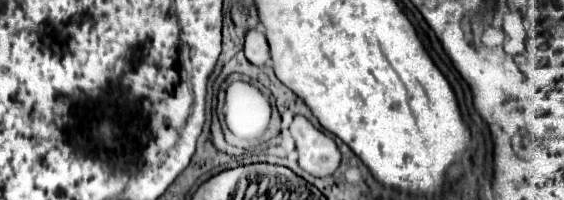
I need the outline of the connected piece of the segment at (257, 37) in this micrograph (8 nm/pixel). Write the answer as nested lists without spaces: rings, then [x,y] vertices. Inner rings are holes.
[[[250,30],[248,36],[246,36],[244,54],[246,54],[246,58],[248,58],[252,64],[256,64],[256,66],[270,62],[270,46],[268,46],[266,36],[264,36],[262,32]]]

